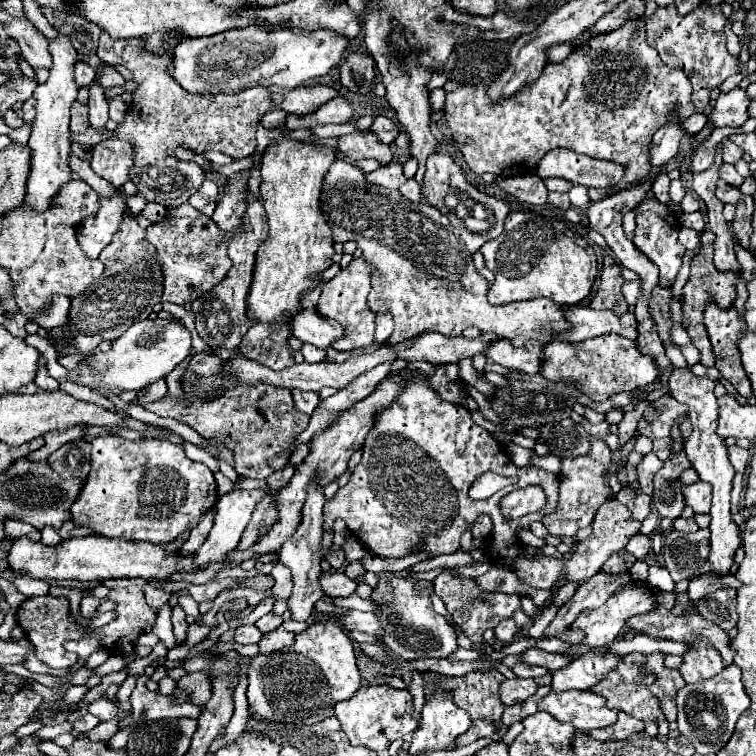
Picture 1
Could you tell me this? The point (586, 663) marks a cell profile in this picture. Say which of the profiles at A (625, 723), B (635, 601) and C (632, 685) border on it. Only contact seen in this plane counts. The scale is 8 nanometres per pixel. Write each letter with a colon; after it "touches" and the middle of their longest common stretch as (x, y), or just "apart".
A: apart
B: touches (596, 649)
C: touches (607, 673)

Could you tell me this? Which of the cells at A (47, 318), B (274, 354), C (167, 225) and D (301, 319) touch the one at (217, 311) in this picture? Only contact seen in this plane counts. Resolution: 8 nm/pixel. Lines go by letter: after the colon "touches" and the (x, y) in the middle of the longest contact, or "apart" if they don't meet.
A: apart
B: touches (252, 271)
C: touches (229, 268)
D: apart

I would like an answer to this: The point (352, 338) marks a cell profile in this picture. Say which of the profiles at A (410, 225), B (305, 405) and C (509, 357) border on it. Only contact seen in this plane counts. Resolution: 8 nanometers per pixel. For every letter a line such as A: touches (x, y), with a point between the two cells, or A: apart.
A: touches (370, 285)
B: apart
C: apart

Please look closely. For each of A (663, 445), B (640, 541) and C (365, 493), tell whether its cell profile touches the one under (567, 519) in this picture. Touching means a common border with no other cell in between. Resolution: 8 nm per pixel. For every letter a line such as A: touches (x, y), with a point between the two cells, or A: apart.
A: apart
B: apart
C: touches (558, 499)

